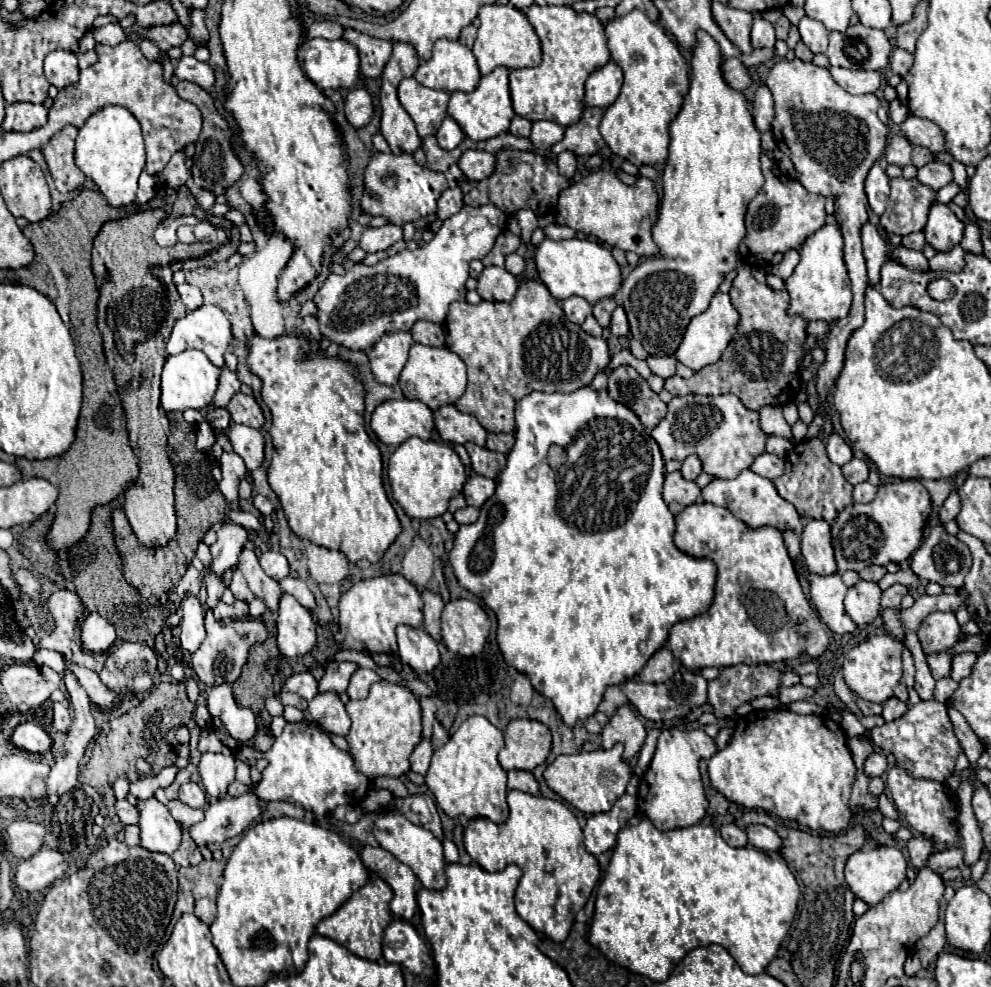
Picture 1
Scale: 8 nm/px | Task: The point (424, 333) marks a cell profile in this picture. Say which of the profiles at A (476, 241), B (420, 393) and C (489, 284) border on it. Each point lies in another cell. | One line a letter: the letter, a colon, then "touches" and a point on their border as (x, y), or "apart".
A: touches (427, 321)
B: touches (429, 345)
C: apart

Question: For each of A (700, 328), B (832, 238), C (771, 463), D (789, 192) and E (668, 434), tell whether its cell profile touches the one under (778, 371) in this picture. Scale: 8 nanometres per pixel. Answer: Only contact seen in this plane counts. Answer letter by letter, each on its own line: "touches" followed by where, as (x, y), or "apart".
A: touches (730, 339)
B: touches (794, 313)
C: apart
D: touches (745, 262)
E: touches (718, 395)

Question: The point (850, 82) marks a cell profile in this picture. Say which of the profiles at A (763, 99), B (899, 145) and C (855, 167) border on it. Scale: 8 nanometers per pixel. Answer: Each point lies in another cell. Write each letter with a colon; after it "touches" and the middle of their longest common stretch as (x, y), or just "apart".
A: apart
B: apart
C: touches (844, 89)

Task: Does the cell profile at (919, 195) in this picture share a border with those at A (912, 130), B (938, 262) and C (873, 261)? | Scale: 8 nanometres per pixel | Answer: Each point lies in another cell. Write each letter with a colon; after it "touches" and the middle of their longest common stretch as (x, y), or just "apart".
A: apart
B: apart
C: touches (879, 228)

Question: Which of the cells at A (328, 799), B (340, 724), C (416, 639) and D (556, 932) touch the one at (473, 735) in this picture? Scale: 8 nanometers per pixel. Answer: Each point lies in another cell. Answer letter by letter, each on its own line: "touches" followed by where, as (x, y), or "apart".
A: apart
B: apart
C: apart
D: touches (491, 819)

